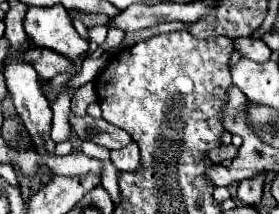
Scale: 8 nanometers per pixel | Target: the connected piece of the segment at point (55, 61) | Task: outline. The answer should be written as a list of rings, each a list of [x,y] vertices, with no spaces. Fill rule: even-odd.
[[[33,47],[25,53],[25,61],[31,63],[39,75],[39,79],[49,81],[59,73],[73,73],[75,67],[67,57],[61,57],[59,53],[53,53],[49,49]]]

